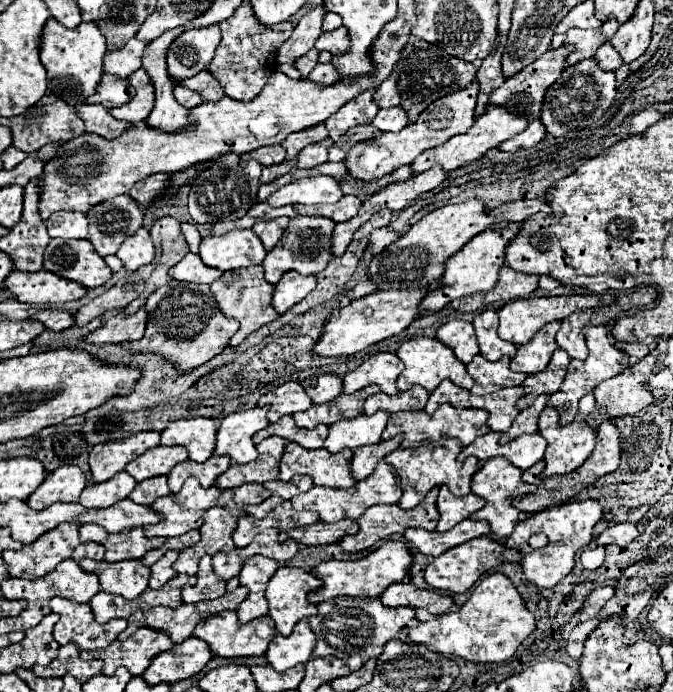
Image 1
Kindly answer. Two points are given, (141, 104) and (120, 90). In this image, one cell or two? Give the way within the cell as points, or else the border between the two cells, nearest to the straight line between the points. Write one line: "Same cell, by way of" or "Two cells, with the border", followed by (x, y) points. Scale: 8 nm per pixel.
Two cells, with the border (109, 109), (125, 105), (127, 102), (130, 102), (133, 99), (136, 90), (133, 88), (133, 86), (129, 84), (128, 79)

